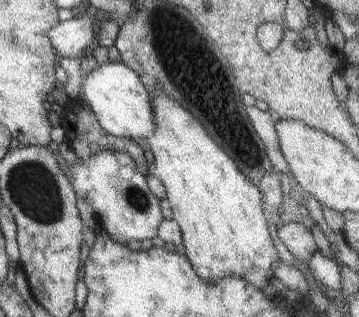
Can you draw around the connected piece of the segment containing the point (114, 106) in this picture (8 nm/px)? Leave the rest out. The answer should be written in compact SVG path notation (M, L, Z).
M108 61L83 75L78 99L94 114L100 128L106 133L136 141L154 129L150 98L140 78L131 68L121 62Z

